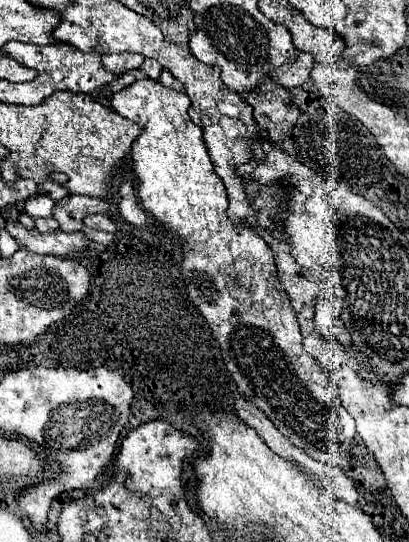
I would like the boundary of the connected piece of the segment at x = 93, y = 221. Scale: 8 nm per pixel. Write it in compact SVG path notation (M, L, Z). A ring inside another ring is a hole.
M87 215L83 223L91 229L101 229L101 231L115 233L115 223L107 215Z

